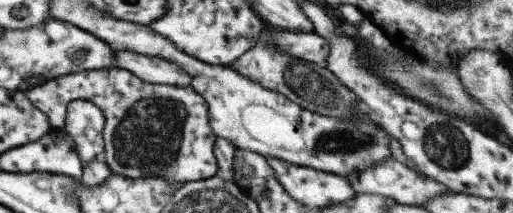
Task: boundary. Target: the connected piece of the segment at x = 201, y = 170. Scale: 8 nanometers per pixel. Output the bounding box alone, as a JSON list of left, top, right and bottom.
[25,67,218,182]

